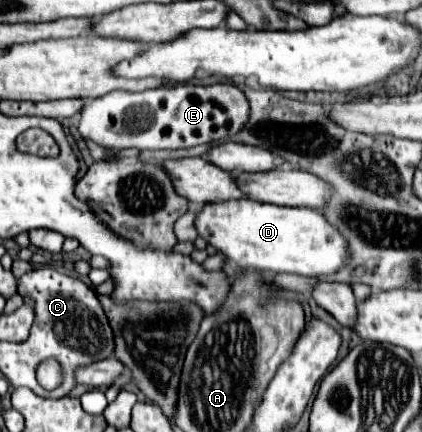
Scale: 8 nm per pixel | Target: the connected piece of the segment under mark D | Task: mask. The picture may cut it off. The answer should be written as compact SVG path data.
M253 199L245 201L219 201L217 205L205 205L197 215L197 231L201 237L207 239L217 251L221 251L227 259L235 261L243 269L257 269L269 273L295 273L303 277L317 277L317 275L333 275L343 265L347 265L351 257L351 249L347 239L333 227L319 211L305 209L305 207L279 207L269 203L259 203Z

